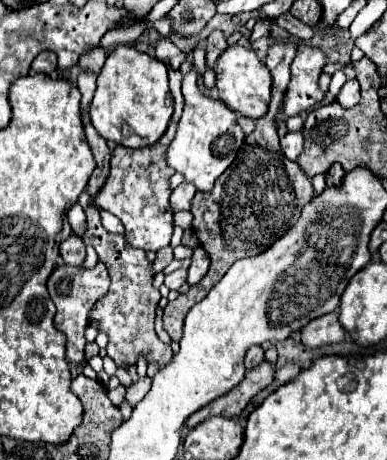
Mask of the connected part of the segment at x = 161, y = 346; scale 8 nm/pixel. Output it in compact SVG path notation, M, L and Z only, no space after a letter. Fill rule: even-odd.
M87 207L85 213L87 231L83 235L83 243L95 247L99 259L107 265L111 275L109 293L105 295L105 299L97 301L97 307L91 315L91 323L99 323L99 331L109 333L107 355L117 363L117 367L135 365L137 357L141 355L145 355L149 363L157 361L163 367L171 361L173 351L155 333L155 311L161 295L157 289L153 289L153 269L145 257L145 251L131 247L123 235L107 233L95 207Z

